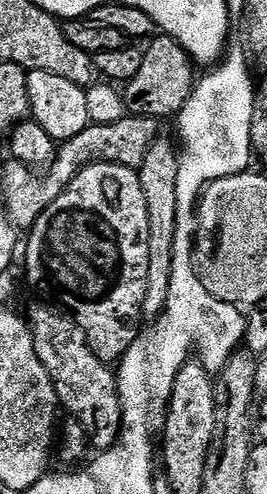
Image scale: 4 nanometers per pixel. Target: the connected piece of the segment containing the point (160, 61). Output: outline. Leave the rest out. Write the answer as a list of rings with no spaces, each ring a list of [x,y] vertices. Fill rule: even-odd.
[[[158,37],[150,48],[147,46],[143,50],[140,73],[136,73],[136,77],[132,77],[130,82],[125,84],[124,98],[129,114],[153,117],[177,116],[196,86],[194,70],[195,64],[177,41],[169,37]]]

